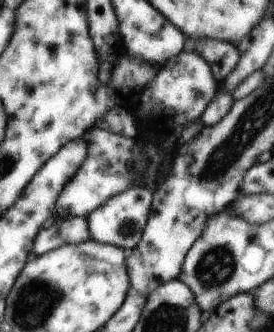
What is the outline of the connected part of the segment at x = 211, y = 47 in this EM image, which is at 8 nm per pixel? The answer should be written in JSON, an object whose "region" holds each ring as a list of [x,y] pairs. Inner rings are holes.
{"region":[[[198,40],[194,42],[194,52],[207,60],[218,82],[224,80],[238,62],[238,50],[222,40]]]}

